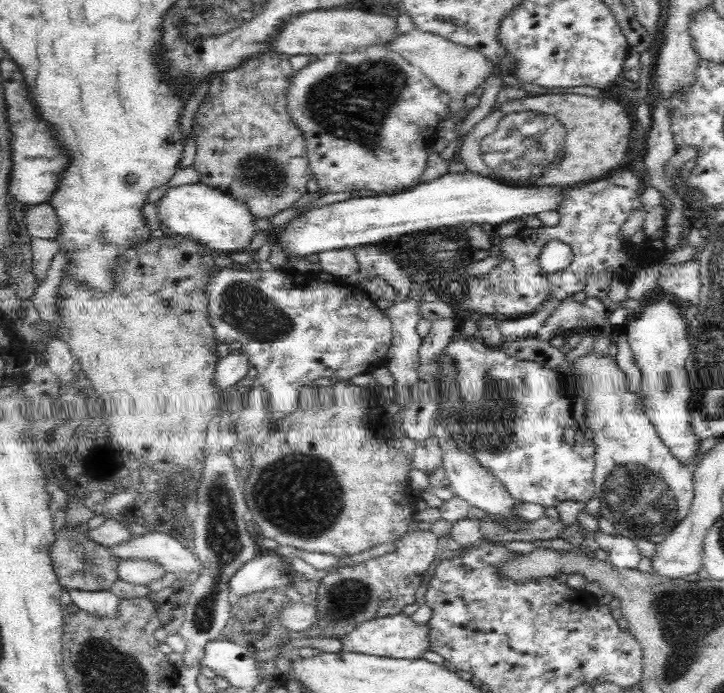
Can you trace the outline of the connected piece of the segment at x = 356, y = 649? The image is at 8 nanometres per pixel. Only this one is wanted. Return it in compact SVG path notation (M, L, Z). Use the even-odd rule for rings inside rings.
M404 613L359 622L350 632L339 639L341 640L342 651L380 656L382 658L415 659L428 650L427 626L412 623L410 616L406 616Z

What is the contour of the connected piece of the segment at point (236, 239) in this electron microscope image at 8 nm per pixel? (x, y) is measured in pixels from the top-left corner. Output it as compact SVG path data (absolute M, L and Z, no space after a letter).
M201 182L171 187L161 199L160 222L170 226L174 230L174 235L210 246L212 250L232 254L240 250L246 252L259 233L254 223L256 218L252 216L246 203Z

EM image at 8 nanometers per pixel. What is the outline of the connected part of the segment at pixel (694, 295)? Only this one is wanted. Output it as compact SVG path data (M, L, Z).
M690 260L676 266L666 267L660 271L660 280L656 288L678 296L680 300L688 300L690 304L698 304L701 293L701 276L694 272L697 260Z

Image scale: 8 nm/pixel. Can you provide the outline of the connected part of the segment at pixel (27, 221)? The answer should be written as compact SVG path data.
M47 202L28 207L23 221L30 237L52 241L58 236L58 222L56 222L53 208Z

